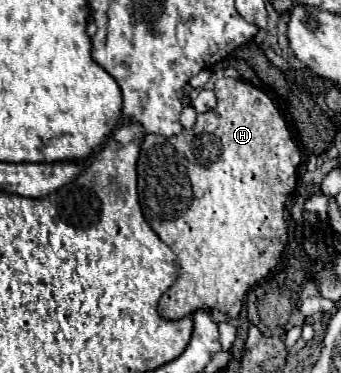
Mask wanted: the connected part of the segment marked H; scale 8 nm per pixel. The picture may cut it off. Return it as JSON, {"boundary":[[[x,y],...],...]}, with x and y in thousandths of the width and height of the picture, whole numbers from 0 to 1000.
{"boundary":[[[642,209],[630,257],[636,290],[584,306],[566,343],[501,370],[431,359],[413,391],[402,466],[419,579],[519,681],[531,713],[525,745],[466,804],[466,842],[484,858],[543,853],[595,820],[642,826],[695,853],[724,777],[795,735],[842,654],[836,542],[871,496],[877,394],[806,273],[771,241],[713,214]]]}

